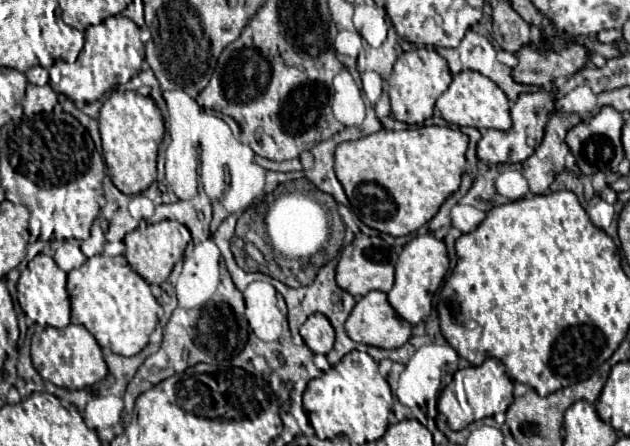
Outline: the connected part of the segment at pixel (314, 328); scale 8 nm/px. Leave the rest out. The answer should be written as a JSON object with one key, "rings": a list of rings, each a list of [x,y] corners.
{"rings":[[[311,314],[301,326],[301,336],[313,354],[327,354],[335,342],[333,326],[323,314]]]}

